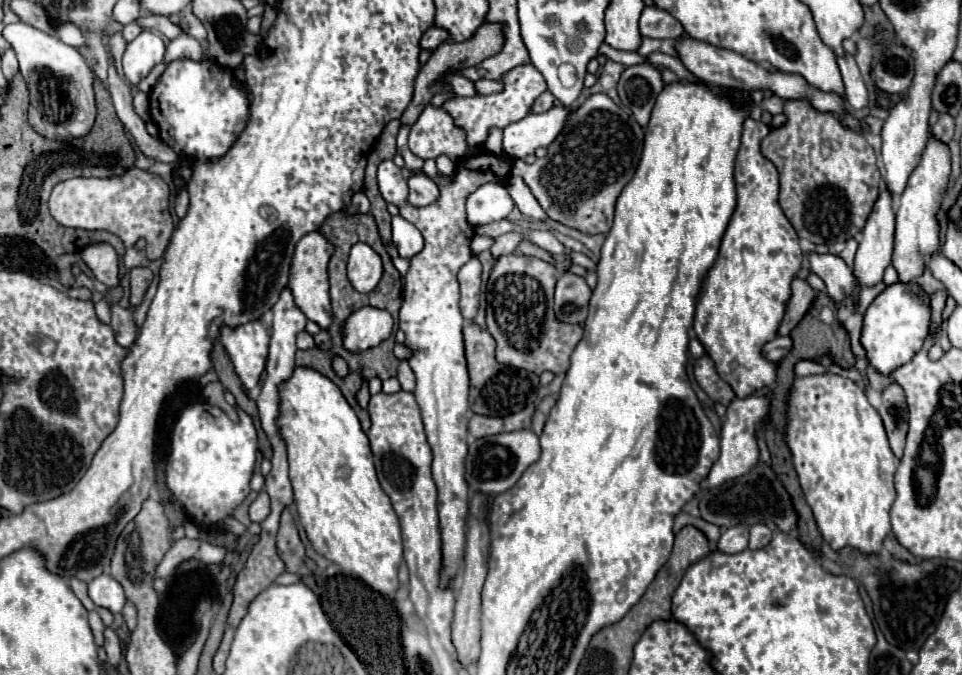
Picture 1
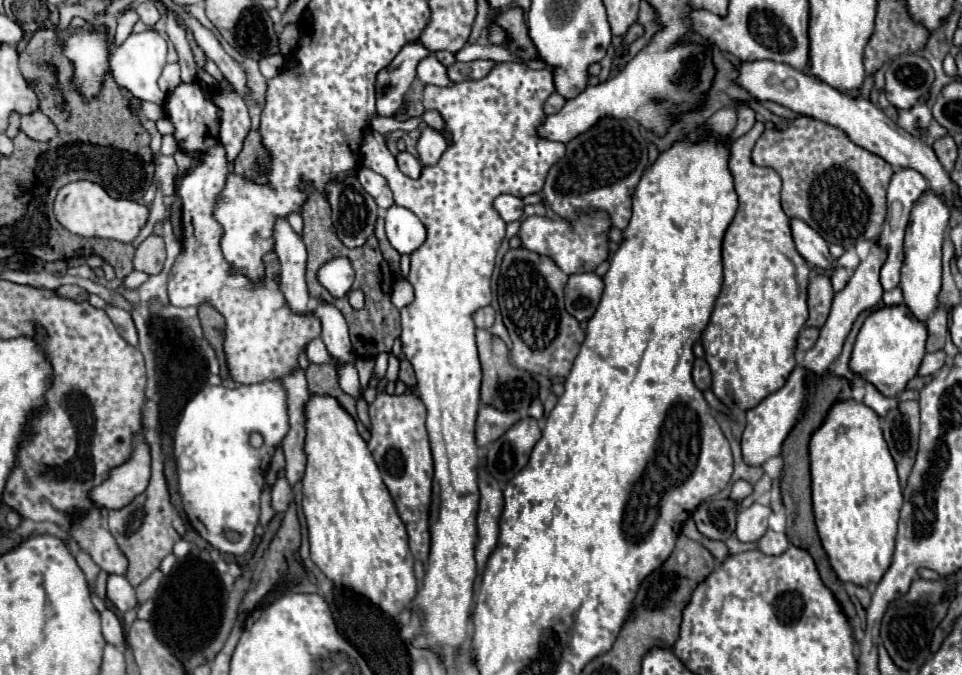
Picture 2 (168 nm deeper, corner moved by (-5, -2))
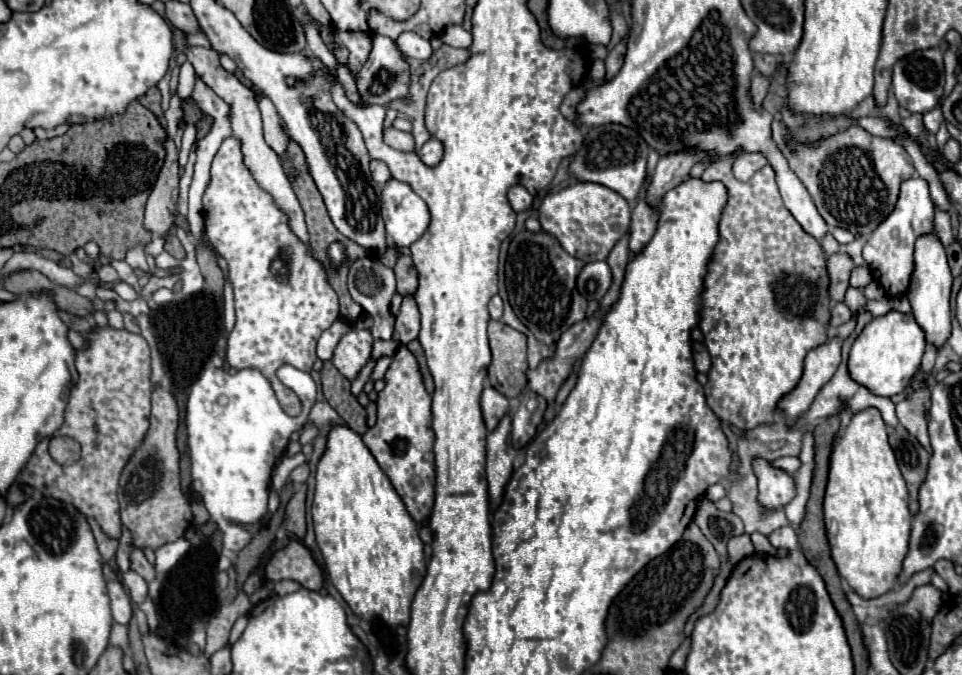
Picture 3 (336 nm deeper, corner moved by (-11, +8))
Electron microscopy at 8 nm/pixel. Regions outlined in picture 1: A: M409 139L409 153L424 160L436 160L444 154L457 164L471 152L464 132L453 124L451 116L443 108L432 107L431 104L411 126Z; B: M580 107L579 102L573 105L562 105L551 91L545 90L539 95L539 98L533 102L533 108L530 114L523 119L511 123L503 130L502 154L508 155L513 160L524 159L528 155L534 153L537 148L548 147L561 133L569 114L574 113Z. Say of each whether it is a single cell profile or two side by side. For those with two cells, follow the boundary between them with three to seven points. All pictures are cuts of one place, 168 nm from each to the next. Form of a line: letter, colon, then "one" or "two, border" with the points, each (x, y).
A: one
B: two, border (559, 104), (555, 104), (542, 112), (530, 113)

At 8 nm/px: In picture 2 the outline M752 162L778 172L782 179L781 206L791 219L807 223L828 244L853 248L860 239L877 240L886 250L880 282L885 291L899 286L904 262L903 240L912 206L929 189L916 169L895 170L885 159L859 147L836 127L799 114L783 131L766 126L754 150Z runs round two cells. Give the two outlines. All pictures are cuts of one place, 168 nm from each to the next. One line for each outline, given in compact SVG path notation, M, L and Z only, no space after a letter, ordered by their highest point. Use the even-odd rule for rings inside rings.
M799 114L794 120L788 121L788 127L783 131L766 126L756 141L751 158L755 165L774 169L780 175L784 214L790 220L800 219L807 223L828 244L840 245L847 250L860 239L870 241L880 236L887 214L887 188L895 168L882 157L856 145L844 131L809 115Z
M900 168L894 170L887 188L887 214L877 242L886 250L885 263L881 266L880 282L885 291L899 286L901 268L904 262L903 240L907 229L912 206L919 200L922 193L929 189L928 181L916 169Z

